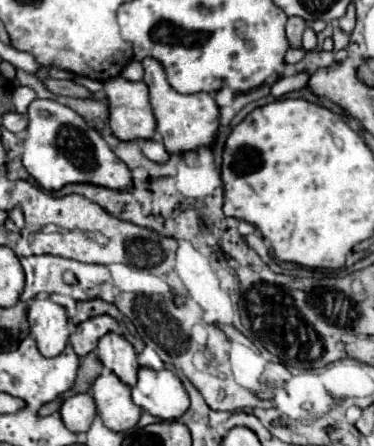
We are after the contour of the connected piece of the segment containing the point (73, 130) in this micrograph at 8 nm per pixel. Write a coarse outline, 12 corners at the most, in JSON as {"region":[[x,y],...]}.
{"region":[[52,99],[28,107],[24,167],[44,191],[134,189],[102,135]]}

